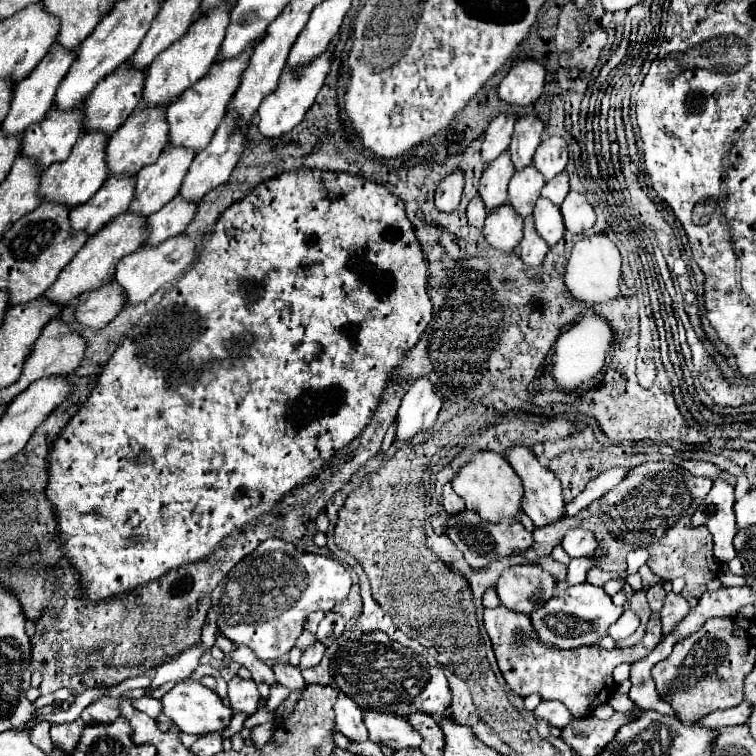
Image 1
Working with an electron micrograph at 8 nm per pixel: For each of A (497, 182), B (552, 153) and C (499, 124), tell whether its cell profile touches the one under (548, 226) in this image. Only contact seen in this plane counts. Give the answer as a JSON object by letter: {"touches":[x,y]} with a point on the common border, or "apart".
{"A":"apart","B":"apart","C":"apart"}

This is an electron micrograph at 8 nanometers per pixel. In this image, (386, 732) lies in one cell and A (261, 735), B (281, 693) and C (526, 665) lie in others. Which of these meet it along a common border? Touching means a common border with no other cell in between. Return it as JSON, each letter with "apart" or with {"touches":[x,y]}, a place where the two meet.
{"A":"apart","B":"apart","C":"apart"}

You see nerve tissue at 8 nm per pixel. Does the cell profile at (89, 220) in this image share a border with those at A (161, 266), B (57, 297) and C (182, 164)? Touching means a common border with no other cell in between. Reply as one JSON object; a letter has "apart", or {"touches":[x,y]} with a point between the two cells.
{"A":"apart","B":{"touches":[107,224]},"C":{"touches":[133,193]}}

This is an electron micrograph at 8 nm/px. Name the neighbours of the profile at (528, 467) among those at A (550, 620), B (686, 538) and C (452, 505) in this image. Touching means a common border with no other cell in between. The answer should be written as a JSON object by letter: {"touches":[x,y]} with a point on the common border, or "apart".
{"A":"apart","B":{"touches":[551,524]},"C":"apart"}

